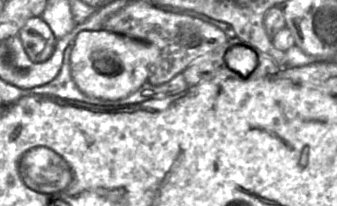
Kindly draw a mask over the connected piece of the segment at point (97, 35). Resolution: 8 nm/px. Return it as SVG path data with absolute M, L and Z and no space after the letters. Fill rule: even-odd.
M83 30L77 34L70 54L71 76L87 96L115 101L125 98L147 82L159 62L158 48L106 30Z

